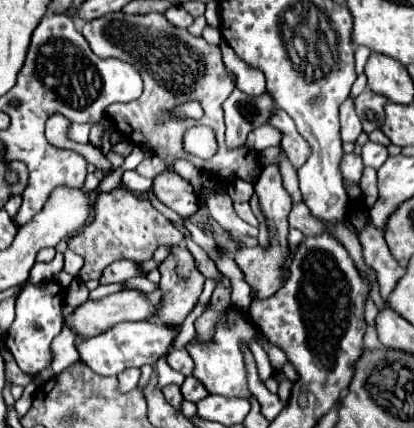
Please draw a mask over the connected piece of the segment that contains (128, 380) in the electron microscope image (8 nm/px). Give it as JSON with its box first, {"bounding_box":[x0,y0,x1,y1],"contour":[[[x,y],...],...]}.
{"bounding_box":[117,369,141,393],"contour":[[[127,369],[127,371],[123,371],[117,379],[119,379],[119,391],[121,393],[125,393],[125,391],[131,391],[131,389],[135,389],[135,385],[137,385],[137,381],[139,381],[139,375],[141,375],[141,371],[139,369]]]}

